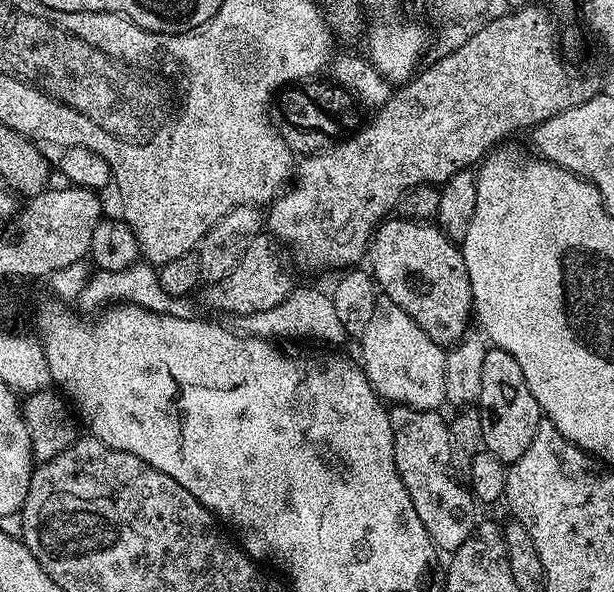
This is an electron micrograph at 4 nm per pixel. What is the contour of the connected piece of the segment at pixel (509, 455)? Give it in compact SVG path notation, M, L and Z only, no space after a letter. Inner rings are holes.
M492 346L486 354L486 362L482 362L482 394L478 401L480 417L482 418L483 451L494 454L505 466L514 463L522 454L526 454L530 442L534 442L534 430L538 430L542 413L534 394L530 394L530 386L526 382L526 374L522 374L522 366L514 362L506 350Z

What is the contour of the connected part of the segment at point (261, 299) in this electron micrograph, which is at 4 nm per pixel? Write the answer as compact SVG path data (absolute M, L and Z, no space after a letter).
M271 235L256 236L238 266L234 266L234 270L230 270L230 274L226 274L226 278L217 284L207 285L203 289L205 306L216 312L229 312L229 317L235 318L266 311L282 303L293 292L294 282L279 250L277 241Z

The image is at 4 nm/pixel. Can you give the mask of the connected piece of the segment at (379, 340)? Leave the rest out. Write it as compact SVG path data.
M391 302L377 303L374 318L370 318L370 326L366 326L362 343L364 343L362 367L365 373L370 374L373 388L385 401L393 405L404 404L407 408L431 409L432 400L441 399L442 388L437 382L444 379L444 356L436 353L439 352L438 345L430 338L430 334L426 334L426 330L416 325L414 318L410 318L406 310Z

